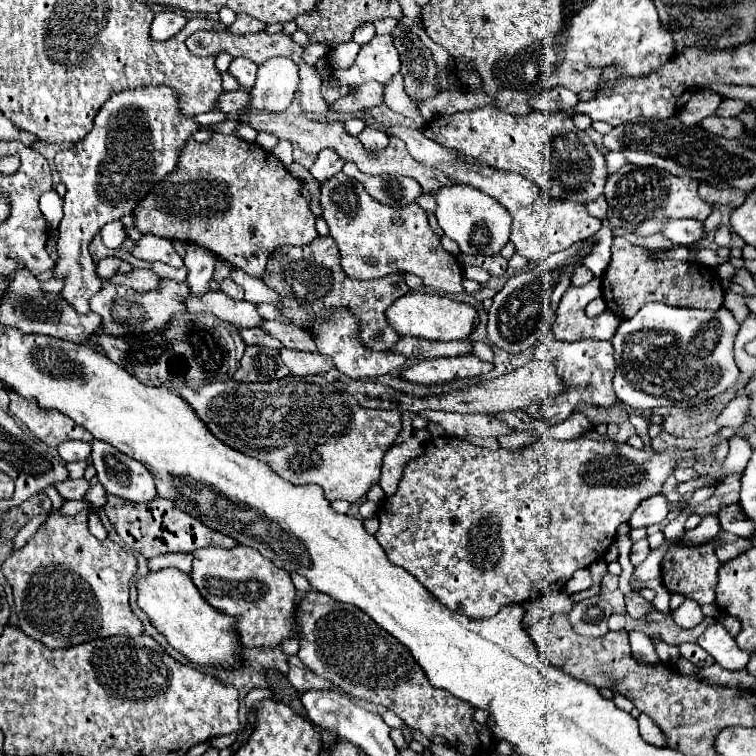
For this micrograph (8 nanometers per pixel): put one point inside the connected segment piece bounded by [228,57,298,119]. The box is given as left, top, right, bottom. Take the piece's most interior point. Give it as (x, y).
(276, 84)

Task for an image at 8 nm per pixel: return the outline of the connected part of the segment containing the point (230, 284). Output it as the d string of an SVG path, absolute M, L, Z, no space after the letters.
M222 279L222 281L220 281L220 289L222 289L226 295L230 295L232 299L244 299L244 291L242 291L232 279Z

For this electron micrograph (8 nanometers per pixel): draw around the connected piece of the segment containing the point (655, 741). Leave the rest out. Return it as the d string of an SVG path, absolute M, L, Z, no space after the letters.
M642 713L638 717L638 723L640 723L640 735L642 735L644 741L648 741L650 745L656 745L656 747L666 747L664 733L660 731L660 727L648 715Z

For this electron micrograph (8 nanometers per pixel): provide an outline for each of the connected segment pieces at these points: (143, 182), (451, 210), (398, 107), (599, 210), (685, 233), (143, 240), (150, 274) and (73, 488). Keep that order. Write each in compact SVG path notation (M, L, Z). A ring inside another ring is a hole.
M142 87L132 91L120 91L102 105L94 119L92 133L80 143L76 143L70 151L60 151L56 155L54 163L58 175L62 177L62 183L68 191L64 195L64 217L58 227L58 259L52 273L56 279L64 281L60 295L74 307L74 311L90 313L88 299L98 291L98 287L102 287L102 279L96 275L96 265L88 253L88 243L92 241L92 237L108 221L130 215L134 203L138 203L138 199L146 195L154 181L158 181L160 177L164 179L166 175L170 175L170 171L174 171L174 165L178 163L178 149L182 149L182 143L186 143L190 135L198 129L200 125L192 117L178 111L178 97L174 95L174 91L170 91L170 87Z
M454 185L436 191L436 219L442 227L444 235L458 243L464 255L498 255L498 251L508 243L512 217L504 205L500 205L494 197L470 187L470 185Z
M400 73L394 77L392 85L386 85L386 105L390 109L394 109L396 113L402 113L404 117L412 119L418 129L426 127L426 121L418 115L418 107L414 105L414 101L406 95L406 91L402 87L402 75Z
M602 195L602 197L598 197L596 201L586 203L586 209L588 209L588 213L590 213L592 217L606 219L606 213L608 213L608 203L606 203L606 199L604 199L604 195Z
M696 219L670 220L660 233L675 245L690 246L703 238L703 227Z
M150 233L142 235L142 237L134 243L130 255L134 255L136 259L150 261L150 263L152 263L152 261L162 261L162 263L172 265L172 267L176 267L176 269L180 269L180 267L184 265L182 257L174 251L174 247L172 247L170 241L166 241L166 239L162 239L162 237L156 237L156 235L150 235Z
M132 269L130 273L114 275L114 283L124 283L136 291L158 291L162 277L158 277L152 269Z
M66 479L54 485L54 489L64 497L64 499L82 499L82 495L90 489L90 483L86 479Z

